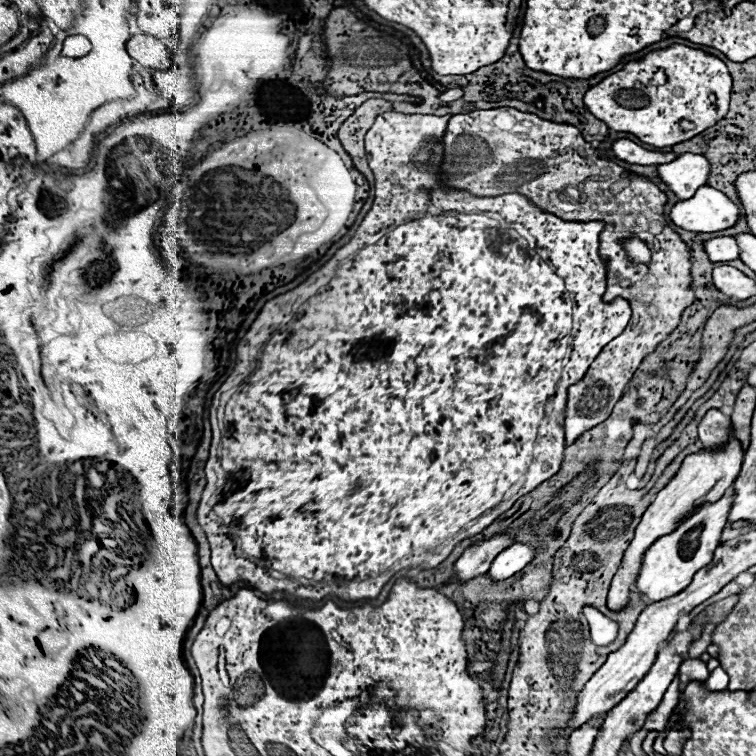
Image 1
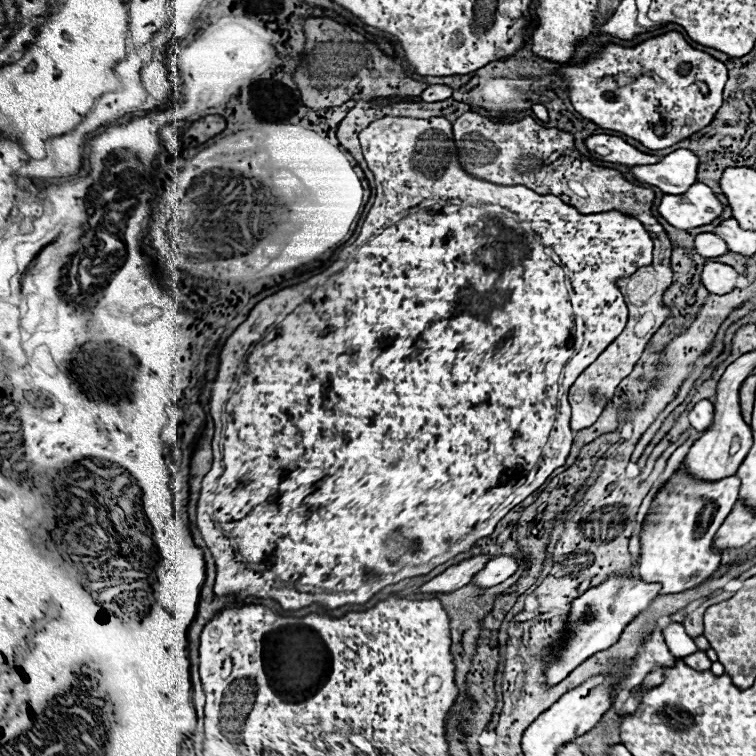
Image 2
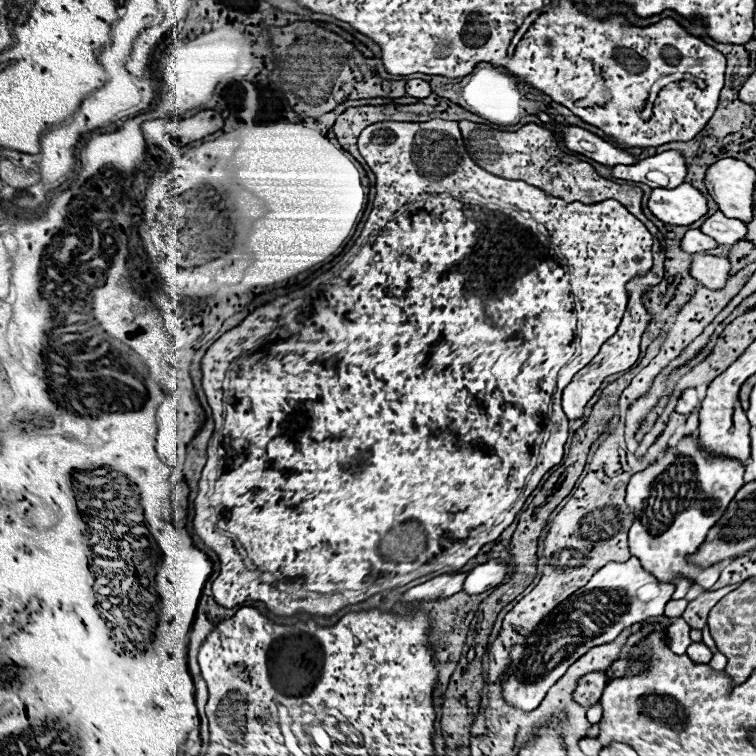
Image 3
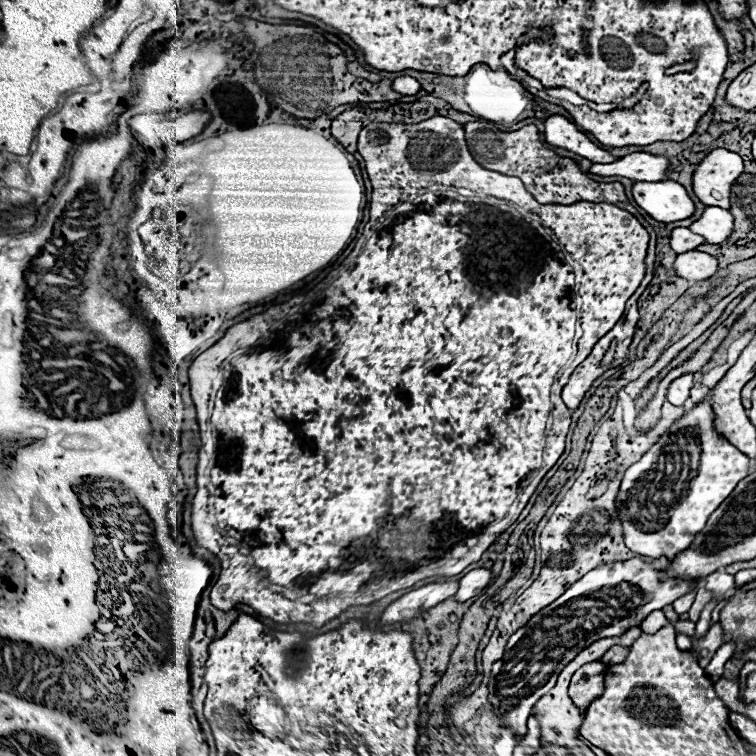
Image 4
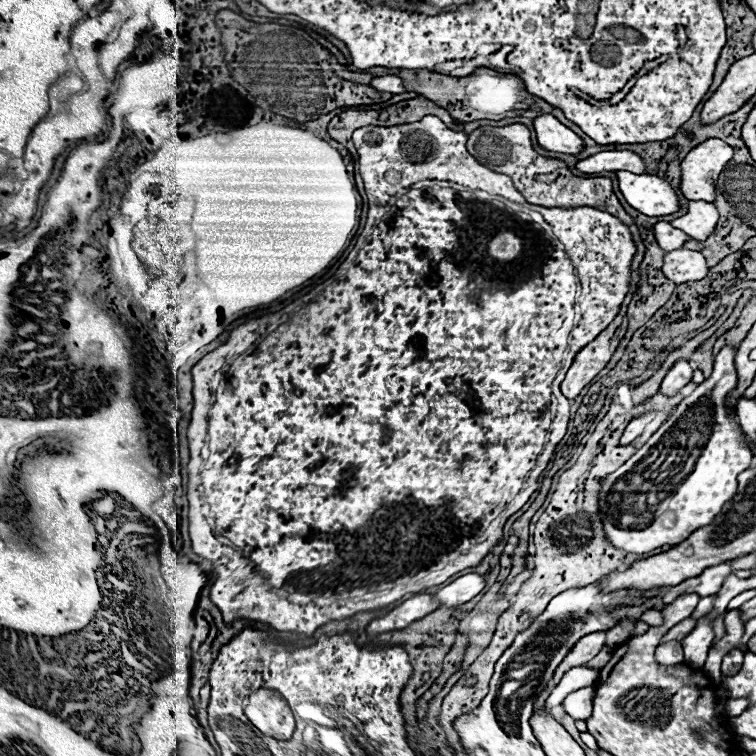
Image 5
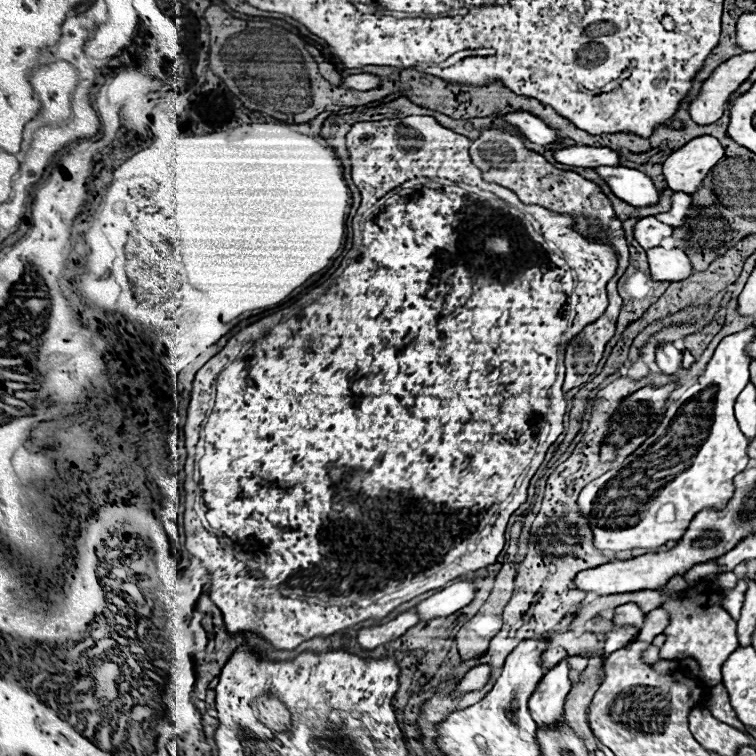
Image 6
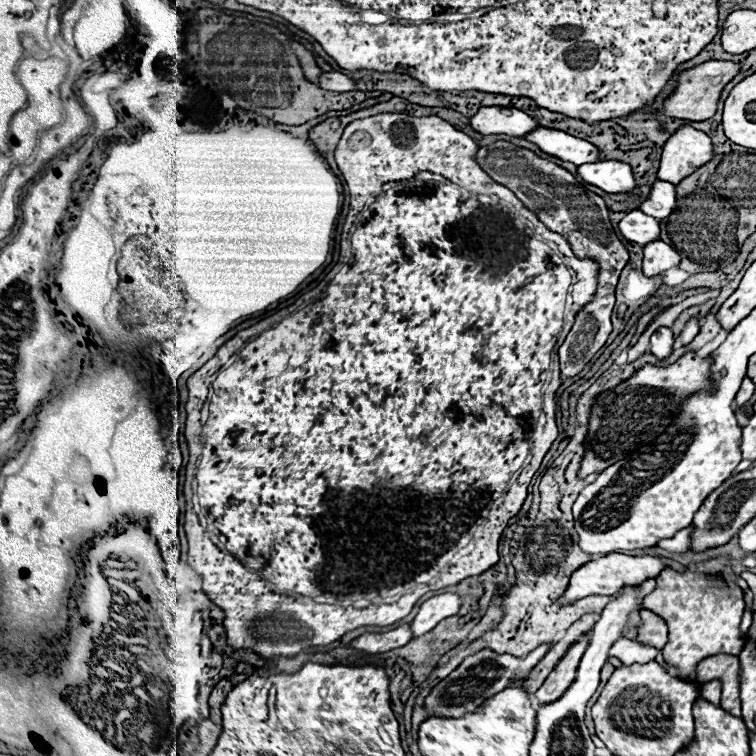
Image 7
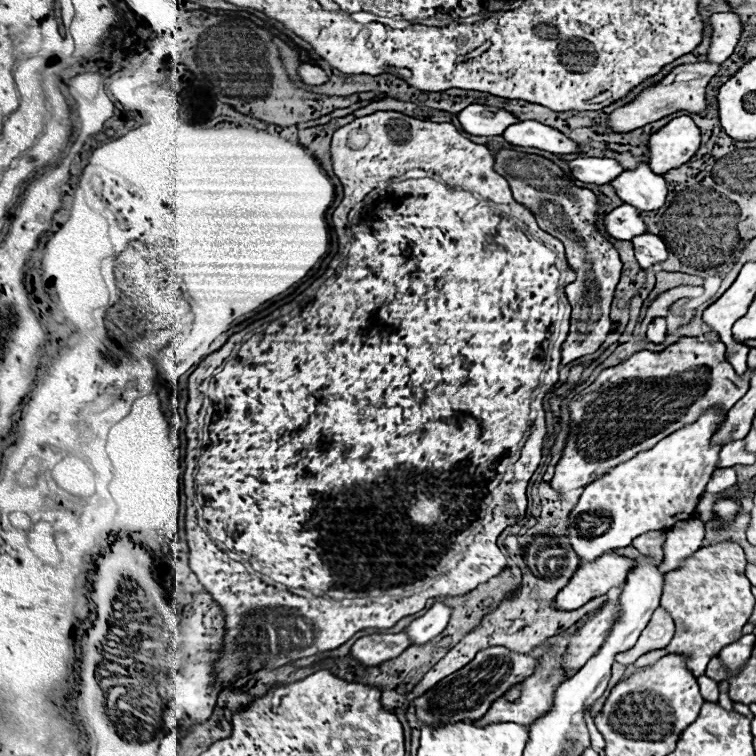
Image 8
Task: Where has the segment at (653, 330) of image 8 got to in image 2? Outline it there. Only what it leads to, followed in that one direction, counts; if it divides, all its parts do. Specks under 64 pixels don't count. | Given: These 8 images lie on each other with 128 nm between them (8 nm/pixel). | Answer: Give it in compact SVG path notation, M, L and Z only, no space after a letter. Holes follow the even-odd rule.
M698 400L688 412L688 422L692 428L696 428L698 432L706 430L712 422L712 402L710 400Z

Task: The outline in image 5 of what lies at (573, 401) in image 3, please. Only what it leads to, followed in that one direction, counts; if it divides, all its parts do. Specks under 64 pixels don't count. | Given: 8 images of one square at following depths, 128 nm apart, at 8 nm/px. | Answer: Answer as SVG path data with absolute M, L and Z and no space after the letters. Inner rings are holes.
M628 300L622 304L620 314L610 322L610 326L600 332L592 342L588 342L584 348L580 348L580 352L574 356L574 362L562 382L562 394L568 400L574 400L580 390L606 366L606 362L610 360L610 356L614 354L614 350L618 348L618 342L624 336L626 328L626 304Z

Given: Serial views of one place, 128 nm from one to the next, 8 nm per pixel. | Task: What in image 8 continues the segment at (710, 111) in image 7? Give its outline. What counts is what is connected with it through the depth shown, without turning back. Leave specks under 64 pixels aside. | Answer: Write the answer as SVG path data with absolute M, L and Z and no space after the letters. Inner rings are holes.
M710 62L676 66L660 82L646 86L626 106L616 108L608 116L608 126L612 126L612 130L636 130L636 128L642 128L644 124L656 122L656 120L660 120L660 118L676 112L676 110L688 110L690 114L700 114L706 108L706 94L704 94L706 86L716 72L718 72L718 66L710 64Z

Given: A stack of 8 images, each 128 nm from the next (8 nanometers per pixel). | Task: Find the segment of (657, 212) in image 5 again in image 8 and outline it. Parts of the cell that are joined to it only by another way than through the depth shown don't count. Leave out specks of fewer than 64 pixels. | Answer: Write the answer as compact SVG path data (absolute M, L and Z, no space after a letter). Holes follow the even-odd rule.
M574 158L568 162L570 166L570 174L572 178L580 180L580 182L594 182L594 184L608 184L610 180L614 180L620 172L624 172L624 168L610 158Z

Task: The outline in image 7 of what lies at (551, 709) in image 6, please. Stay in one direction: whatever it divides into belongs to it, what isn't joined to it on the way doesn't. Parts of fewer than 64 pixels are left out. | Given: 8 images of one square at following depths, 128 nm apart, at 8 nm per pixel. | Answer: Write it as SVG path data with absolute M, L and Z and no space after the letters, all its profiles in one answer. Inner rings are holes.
M582 637L570 646L570 650L562 656L562 660L556 664L556 668L550 672L546 682L536 692L536 698L540 704L554 702L556 698L560 698L564 694L564 690L568 690L568 686L574 682L576 668L578 668L580 658L582 658L589 643L588 637Z

